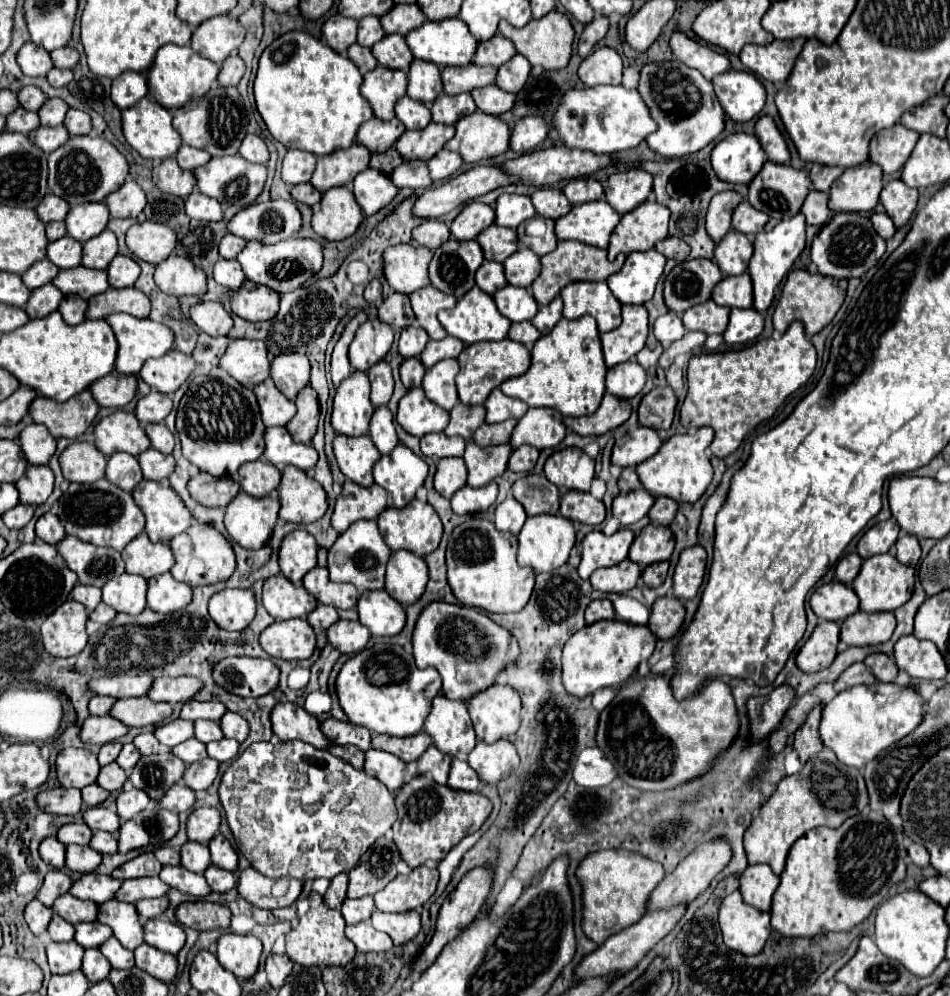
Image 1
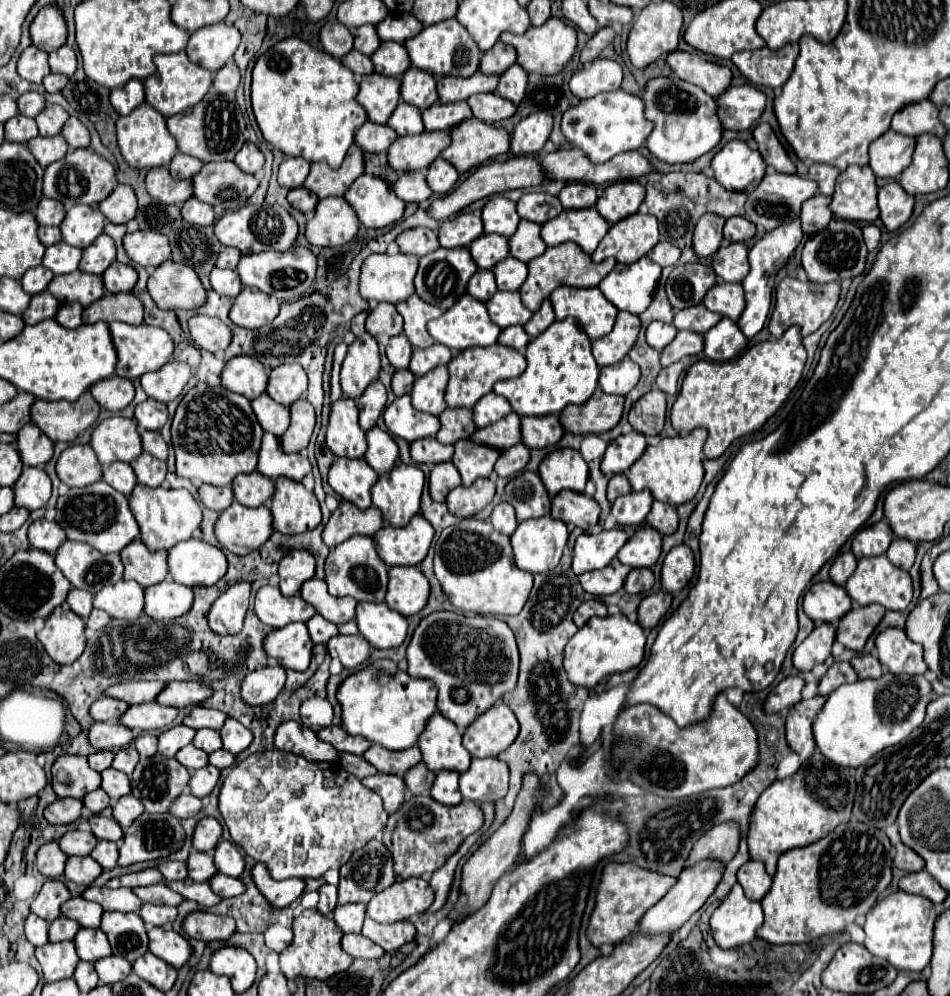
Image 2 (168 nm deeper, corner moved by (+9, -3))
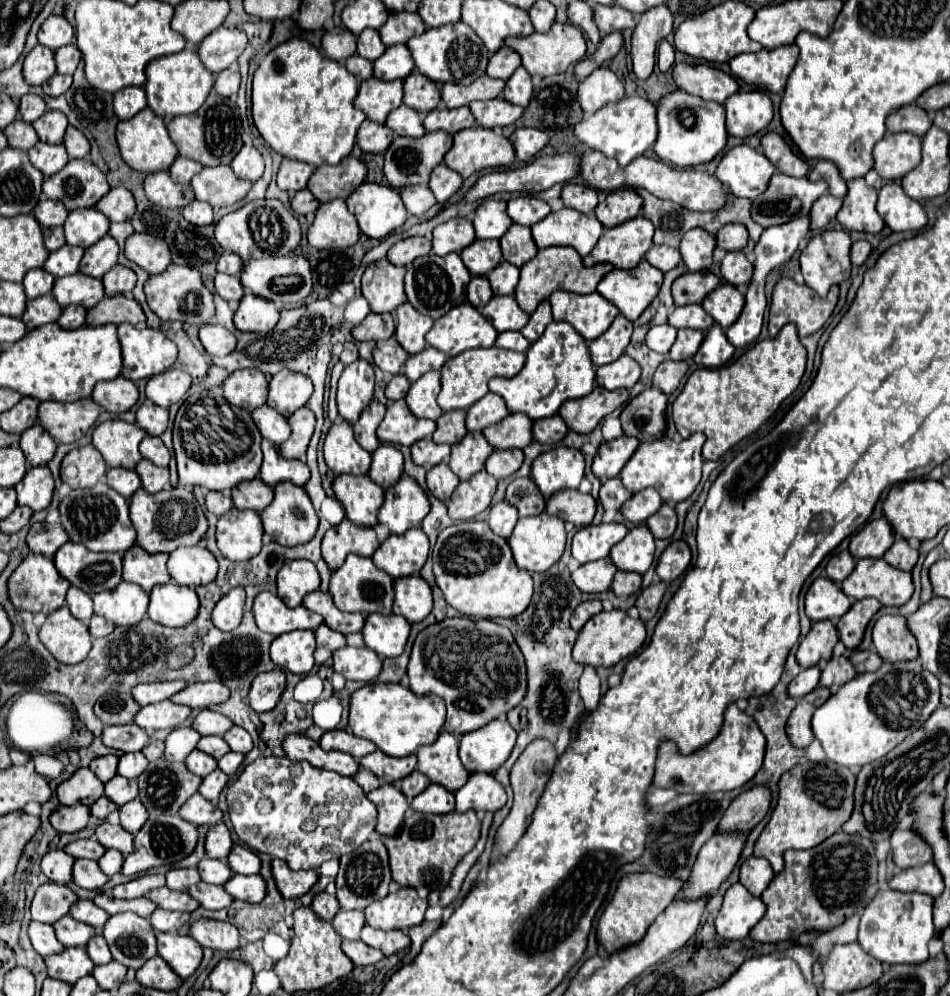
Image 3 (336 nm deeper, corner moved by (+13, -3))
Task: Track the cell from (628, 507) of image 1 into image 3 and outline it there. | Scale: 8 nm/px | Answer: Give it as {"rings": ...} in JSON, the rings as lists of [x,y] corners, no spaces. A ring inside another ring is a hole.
{"rings":[[[647,487],[639,493],[635,493],[623,507],[621,515],[631,523],[643,523],[647,517],[651,517],[661,507],[661,497],[653,487]]]}

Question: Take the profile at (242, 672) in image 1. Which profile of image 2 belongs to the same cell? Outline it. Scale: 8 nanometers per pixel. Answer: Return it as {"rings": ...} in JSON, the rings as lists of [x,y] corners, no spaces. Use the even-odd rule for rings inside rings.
{"rings":[[[269,665],[249,673],[241,685],[241,697],[249,705],[267,705],[277,699],[285,685],[285,669]]]}

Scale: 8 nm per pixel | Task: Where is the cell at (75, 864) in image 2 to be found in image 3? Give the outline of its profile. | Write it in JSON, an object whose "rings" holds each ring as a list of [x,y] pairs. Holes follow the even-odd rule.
{"rings":[[[77,859],[73,863],[73,883],[83,889],[101,889],[107,883],[107,875],[99,869],[95,861]]]}

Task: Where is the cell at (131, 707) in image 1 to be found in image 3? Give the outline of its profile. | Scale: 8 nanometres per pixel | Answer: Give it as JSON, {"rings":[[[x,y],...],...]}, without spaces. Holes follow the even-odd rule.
{"rings":[[[171,701],[153,703],[147,707],[141,707],[141,711],[133,717],[133,721],[147,731],[153,729],[175,729],[187,721],[191,715],[191,709],[185,705],[175,705]]]}

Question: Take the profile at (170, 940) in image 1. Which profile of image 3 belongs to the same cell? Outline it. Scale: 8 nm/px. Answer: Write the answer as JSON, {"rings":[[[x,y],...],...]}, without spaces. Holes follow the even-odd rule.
{"rings":[[[175,931],[155,933],[155,937],[157,937],[159,955],[169,963],[169,967],[181,979],[187,979],[199,967],[203,951],[201,951],[201,945],[195,939],[183,937]]]}

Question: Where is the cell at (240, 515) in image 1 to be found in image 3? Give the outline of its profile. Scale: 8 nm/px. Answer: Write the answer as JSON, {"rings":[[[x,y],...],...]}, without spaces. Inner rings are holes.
{"rings":[[[233,507],[217,521],[217,547],[223,553],[223,557],[231,561],[247,561],[255,557],[261,551],[261,545],[263,545],[261,539],[263,539],[263,523],[257,511],[251,511],[251,509],[239,511],[237,507]]]}

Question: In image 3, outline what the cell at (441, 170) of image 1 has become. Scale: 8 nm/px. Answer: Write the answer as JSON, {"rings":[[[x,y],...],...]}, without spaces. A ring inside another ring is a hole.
{"rings":[[[443,163],[437,165],[431,173],[431,181],[429,181],[429,189],[433,191],[437,203],[445,203],[451,195],[455,195],[461,187],[463,179],[461,175],[457,175],[457,171],[445,167]]]}

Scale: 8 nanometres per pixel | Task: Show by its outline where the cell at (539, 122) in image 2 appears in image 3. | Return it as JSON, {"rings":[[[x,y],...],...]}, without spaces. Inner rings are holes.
{"rings":[[[521,127],[515,131],[515,155],[519,161],[529,163],[549,141],[549,135],[535,127]]]}

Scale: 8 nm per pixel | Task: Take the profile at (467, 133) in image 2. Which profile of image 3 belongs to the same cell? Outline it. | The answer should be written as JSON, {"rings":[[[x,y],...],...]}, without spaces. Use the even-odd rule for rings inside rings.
{"rings":[[[479,125],[457,131],[453,135],[453,147],[445,155],[445,165],[451,167],[453,171],[457,171],[463,179],[467,179],[471,173],[477,173],[481,169],[511,165],[513,161],[515,161],[515,151],[513,151],[511,141],[503,135],[497,135],[493,129],[485,129],[485,127],[479,127]]]}

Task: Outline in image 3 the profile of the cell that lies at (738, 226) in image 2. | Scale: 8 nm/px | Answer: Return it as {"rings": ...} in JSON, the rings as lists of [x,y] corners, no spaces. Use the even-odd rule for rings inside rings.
{"rings":[[[729,223],[721,227],[721,231],[717,231],[717,247],[721,247],[723,251],[743,249],[747,245],[747,239],[747,229],[741,223]]]}

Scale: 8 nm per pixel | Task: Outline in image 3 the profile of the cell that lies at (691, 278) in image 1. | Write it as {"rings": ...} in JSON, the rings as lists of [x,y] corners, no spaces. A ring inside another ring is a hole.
{"rings":[[[695,271],[695,273],[683,273],[673,281],[671,293],[675,299],[675,305],[689,305],[689,303],[701,303],[707,293],[711,293],[719,285],[719,279],[711,271]]]}

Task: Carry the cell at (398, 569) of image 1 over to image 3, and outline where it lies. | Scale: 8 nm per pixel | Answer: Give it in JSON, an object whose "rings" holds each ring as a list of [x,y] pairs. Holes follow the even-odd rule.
{"rings":[[[407,575],[393,581],[395,601],[393,613],[403,615],[409,623],[417,623],[425,619],[431,611],[431,587],[421,575]]]}

